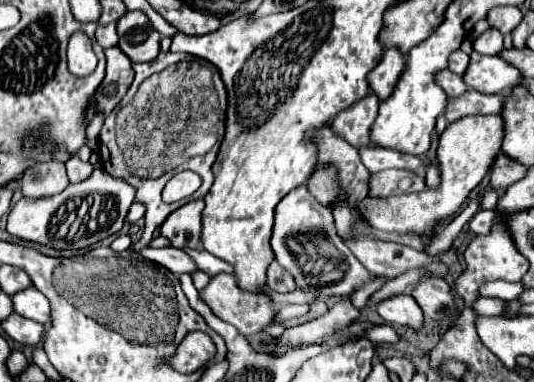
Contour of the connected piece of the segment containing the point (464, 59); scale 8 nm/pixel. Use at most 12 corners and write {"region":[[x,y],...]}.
{"region":[[464,51],[450,55],[448,69],[464,75],[470,57]]}

